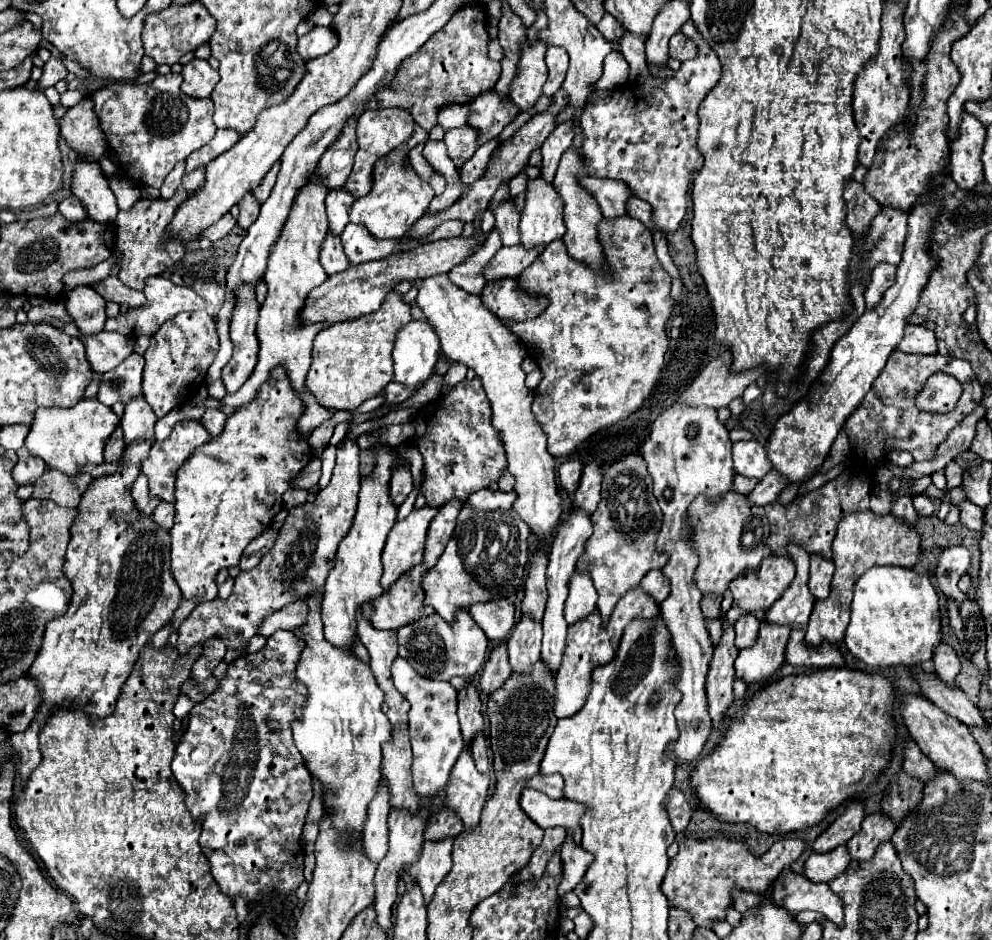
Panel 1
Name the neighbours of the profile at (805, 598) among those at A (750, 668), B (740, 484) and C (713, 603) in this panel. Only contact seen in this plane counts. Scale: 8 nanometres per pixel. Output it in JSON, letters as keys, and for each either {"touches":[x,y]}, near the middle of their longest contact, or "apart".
{"A":{"touches":[777,624]},"B":"apart","C":"apart"}

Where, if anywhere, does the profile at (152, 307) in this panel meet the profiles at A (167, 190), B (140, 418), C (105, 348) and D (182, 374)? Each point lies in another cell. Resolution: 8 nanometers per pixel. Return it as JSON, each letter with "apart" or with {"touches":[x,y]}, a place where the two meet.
{"A":"apart","B":"apart","C":{"touches":[119,333]},"D":{"touches":[175,316]}}

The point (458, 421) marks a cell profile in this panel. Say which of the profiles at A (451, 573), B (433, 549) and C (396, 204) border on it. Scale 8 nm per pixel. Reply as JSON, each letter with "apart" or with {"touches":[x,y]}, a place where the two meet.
{"A":{"touches":[473,492]},"B":{"touches":[451,500]},"C":"apart"}

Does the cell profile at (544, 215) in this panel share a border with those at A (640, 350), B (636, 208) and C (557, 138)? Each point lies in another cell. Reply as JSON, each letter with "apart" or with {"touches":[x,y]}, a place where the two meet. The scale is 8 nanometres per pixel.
{"A":{"touches":[550,243]},"B":"apart","C":{"touches":[545,180]}}

